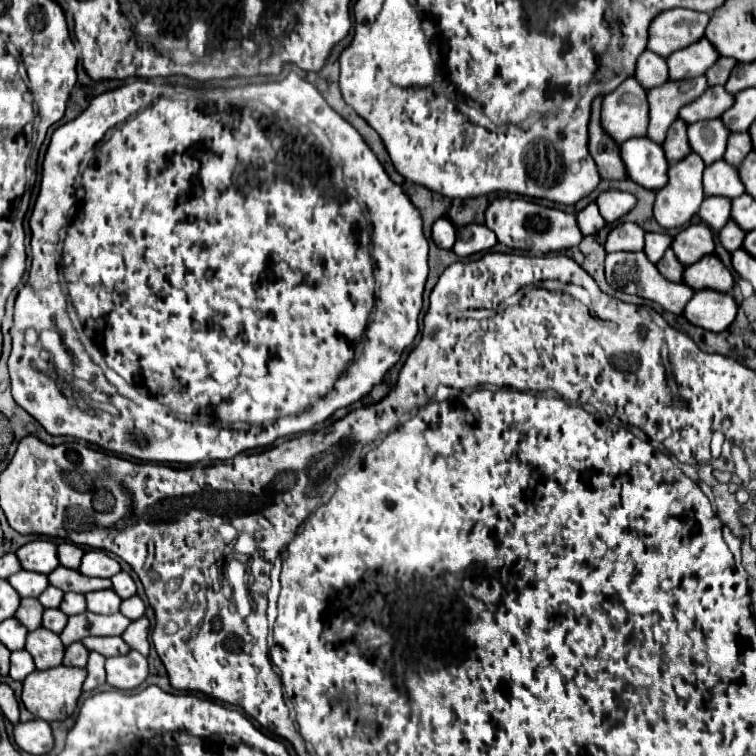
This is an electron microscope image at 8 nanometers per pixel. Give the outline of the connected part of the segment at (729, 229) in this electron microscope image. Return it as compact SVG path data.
M728 222L720 230L720 240L728 252L734 252L736 248L740 248L744 242L744 236L746 236L746 232L740 232L740 228L736 228L736 224L732 224L732 222Z

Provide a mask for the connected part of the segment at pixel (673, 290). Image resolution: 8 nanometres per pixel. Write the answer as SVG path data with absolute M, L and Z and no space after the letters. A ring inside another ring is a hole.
M612 252L612 254L608 254L606 256L606 280L614 288L618 288L618 290L626 288L626 292L634 292L646 300L652 300L672 314L682 314L684 306L694 296L694 290L688 284L668 282L664 276L660 276L660 270L656 268L656 264L652 264L648 260L648 256L644 256L644 252Z

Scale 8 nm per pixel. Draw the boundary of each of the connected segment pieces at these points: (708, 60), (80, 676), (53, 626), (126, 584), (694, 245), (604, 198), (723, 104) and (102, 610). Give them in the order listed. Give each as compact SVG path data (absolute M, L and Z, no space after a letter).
M700 38L696 44L690 44L688 48L682 48L666 58L668 72L672 80L684 80L684 78L696 78L706 74L706 70L720 58L716 54L716 48L708 44L706 38Z
M56 666L48 670L36 670L24 680L24 692L22 692L22 704L40 720L54 722L54 720L66 720L78 706L78 698L82 694L84 684L84 668L68 668L68 666Z
M52 608L52 610L44 612L42 626L48 628L48 630L52 630L52 632L56 632L56 634L60 634L64 630L66 620L68 620L68 616L64 612L60 612L60 608Z
M118 572L116 576L112 576L112 588L122 596L122 598L130 598L136 594L136 582L132 580L132 576L128 572Z
M690 224L686 226L672 242L672 248L684 266L694 264L704 254L714 254L712 232L706 224Z
M608 190L598 196L596 204L606 222L616 222L636 206L636 196L632 196L630 192Z
M710 86L700 98L686 104L680 110L680 118L688 124L720 118L734 104L734 94L730 94L724 86Z
M96 590L96 592L88 592L86 594L86 602L88 602L88 610L96 612L96 614L116 614L120 610L122 598L116 596L116 592L110 590Z

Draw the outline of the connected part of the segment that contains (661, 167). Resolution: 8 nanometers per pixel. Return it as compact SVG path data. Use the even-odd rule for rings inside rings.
M646 136L626 140L620 146L622 160L628 170L628 178L648 190L660 190L668 184L668 160L662 144L648 140Z

